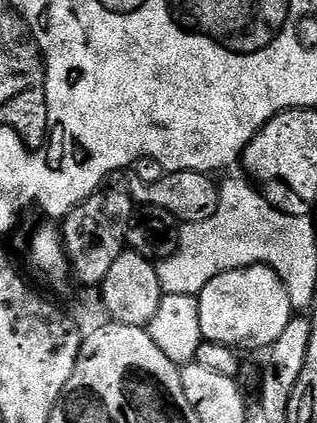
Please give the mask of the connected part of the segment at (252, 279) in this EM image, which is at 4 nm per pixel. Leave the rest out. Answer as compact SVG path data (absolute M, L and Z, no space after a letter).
M247 266L234 272L222 272L206 284L206 288L199 294L201 312L201 336L203 341L217 342L223 346L241 348L240 346L264 346L271 348L274 340L282 336L286 324L294 317L290 304L290 296L282 284L280 277L268 266Z

